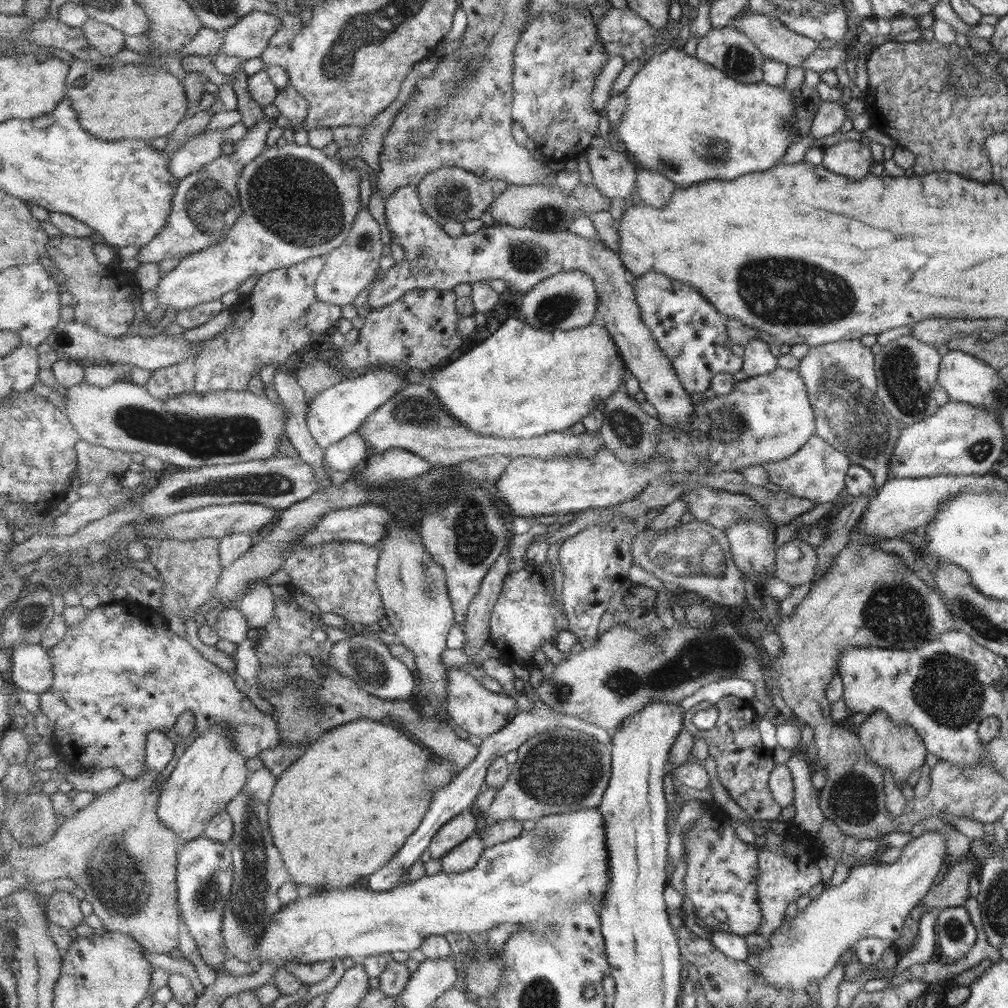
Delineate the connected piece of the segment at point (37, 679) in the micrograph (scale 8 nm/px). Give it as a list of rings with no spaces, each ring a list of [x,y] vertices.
[[[22,643],[9,653],[11,660],[9,671],[13,673],[13,682],[17,687],[37,694],[52,688],[53,663],[47,648]]]

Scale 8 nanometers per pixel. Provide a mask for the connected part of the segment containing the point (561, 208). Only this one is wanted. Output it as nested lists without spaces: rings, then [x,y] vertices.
[[[537,183],[532,185],[509,185],[503,194],[493,201],[489,212],[495,221],[509,223],[514,227],[529,227],[535,230],[564,231],[569,228],[569,222],[580,216],[589,217],[594,212],[608,211],[611,208],[611,199],[603,194],[594,184],[578,184],[572,193],[566,194],[555,183],[552,187]]]

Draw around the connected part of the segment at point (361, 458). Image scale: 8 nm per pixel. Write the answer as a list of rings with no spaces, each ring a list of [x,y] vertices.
[[[354,432],[344,440],[327,448],[325,460],[331,469],[352,475],[353,468],[357,468],[368,458],[367,441],[361,433]]]

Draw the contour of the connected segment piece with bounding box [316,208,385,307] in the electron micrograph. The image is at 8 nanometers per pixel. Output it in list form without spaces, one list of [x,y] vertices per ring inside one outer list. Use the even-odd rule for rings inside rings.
[[[362,208],[355,221],[353,230],[349,233],[344,244],[335,251],[328,254],[323,272],[320,272],[316,283],[316,294],[319,302],[335,304],[341,306],[351,305],[353,300],[369,289],[379,270],[379,262],[383,256],[383,238],[381,238],[381,226],[379,222],[371,216],[367,208]]]

